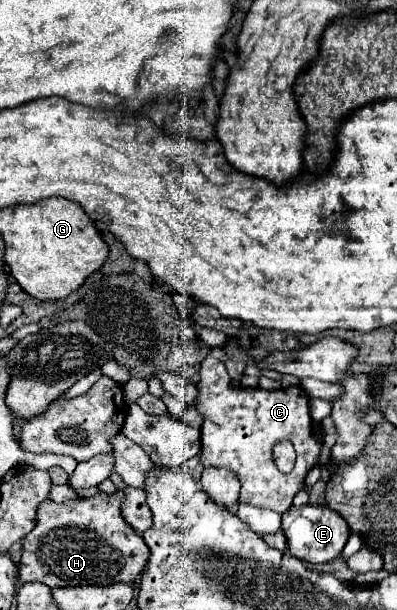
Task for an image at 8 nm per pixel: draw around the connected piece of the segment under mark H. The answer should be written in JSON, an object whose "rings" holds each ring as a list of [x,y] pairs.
{"rings":[[[123,491],[97,493],[69,503],[45,501],[37,509],[37,525],[23,537],[23,557],[19,563],[19,581],[39,581],[47,587],[77,585],[131,585],[149,561],[149,547],[131,525],[121,517]]]}

